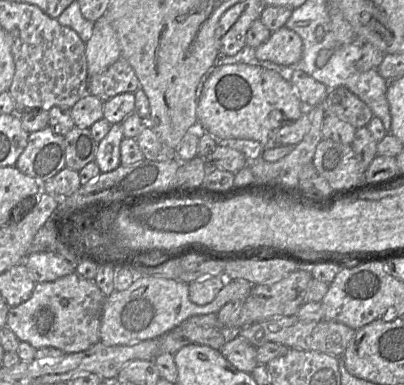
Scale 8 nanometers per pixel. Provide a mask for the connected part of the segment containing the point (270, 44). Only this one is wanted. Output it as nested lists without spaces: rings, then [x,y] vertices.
[[[283,26],[271,33],[266,42],[254,49],[260,61],[270,61],[284,68],[293,68],[302,57],[303,42],[291,29]]]

